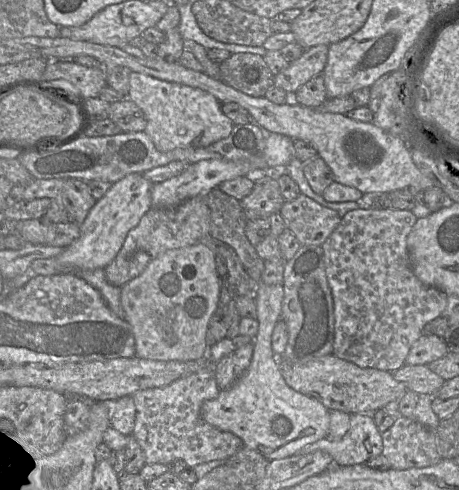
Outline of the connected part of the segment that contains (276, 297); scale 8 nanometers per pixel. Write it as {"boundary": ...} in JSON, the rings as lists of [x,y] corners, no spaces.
{"boundary":[[[257,283],[255,302],[259,329],[254,338],[251,363],[233,386],[221,390],[216,398],[203,402],[200,408],[201,417],[208,424],[238,436],[242,439],[245,447],[258,451],[269,461],[293,456],[307,445],[326,438],[330,425],[330,411],[316,399],[290,388],[280,372],[278,355],[272,349],[272,334],[276,323],[282,317],[283,301],[283,285]]]}

